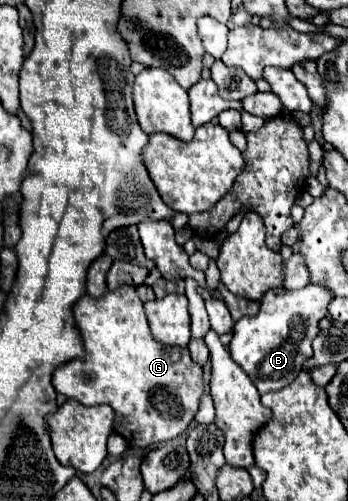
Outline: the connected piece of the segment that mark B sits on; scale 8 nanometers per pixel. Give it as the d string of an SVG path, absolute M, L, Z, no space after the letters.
M308 284L302 290L270 290L262 298L258 316L242 318L234 324L230 354L250 376L260 394L280 390L298 376L302 362L312 356L310 344L318 334L318 322L326 316L332 298L332 292L318 284Z

